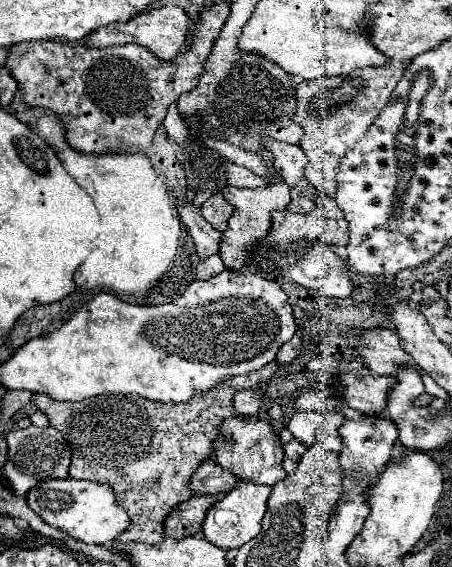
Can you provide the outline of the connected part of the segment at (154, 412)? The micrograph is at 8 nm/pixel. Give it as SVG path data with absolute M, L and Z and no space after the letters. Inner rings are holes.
M271 362L263 366L261 370L255 370L251 374L243 376L231 376L223 380L217 388L193 396L185 404L159 404L145 400L135 394L101 394L95 398L89 398L85 402L55 402L45 394L35 394L33 402L41 412L49 416L49 424L57 428L63 438L69 442L73 460L69 466L69 478L75 480L91 480L99 484L107 484L113 488L119 504L125 508L125 512L131 516L131 528L123 532L115 542L127 544L127 542L143 542L143 544L155 544L165 538L165 518L171 514L173 508L179 506L179 502L185 502L193 498L191 492L191 476L197 472L197 468L209 460L215 452L215 440L219 434L219 426L225 418L241 416L233 408L233 396L239 390L257 390L263 382L271 380L277 372L277 362Z

